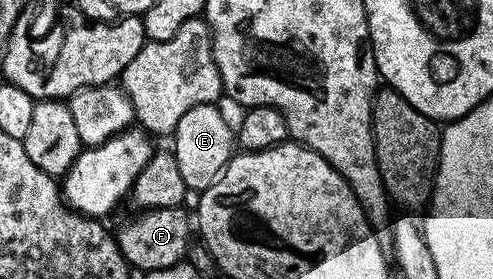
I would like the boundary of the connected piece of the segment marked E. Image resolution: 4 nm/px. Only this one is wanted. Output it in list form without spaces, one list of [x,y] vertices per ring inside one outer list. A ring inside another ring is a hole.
[[[204,102],[193,106],[183,115],[183,120],[171,135],[171,149],[175,160],[179,160],[179,172],[183,175],[186,190],[206,190],[215,184],[235,153],[235,130],[225,119],[220,105]]]

